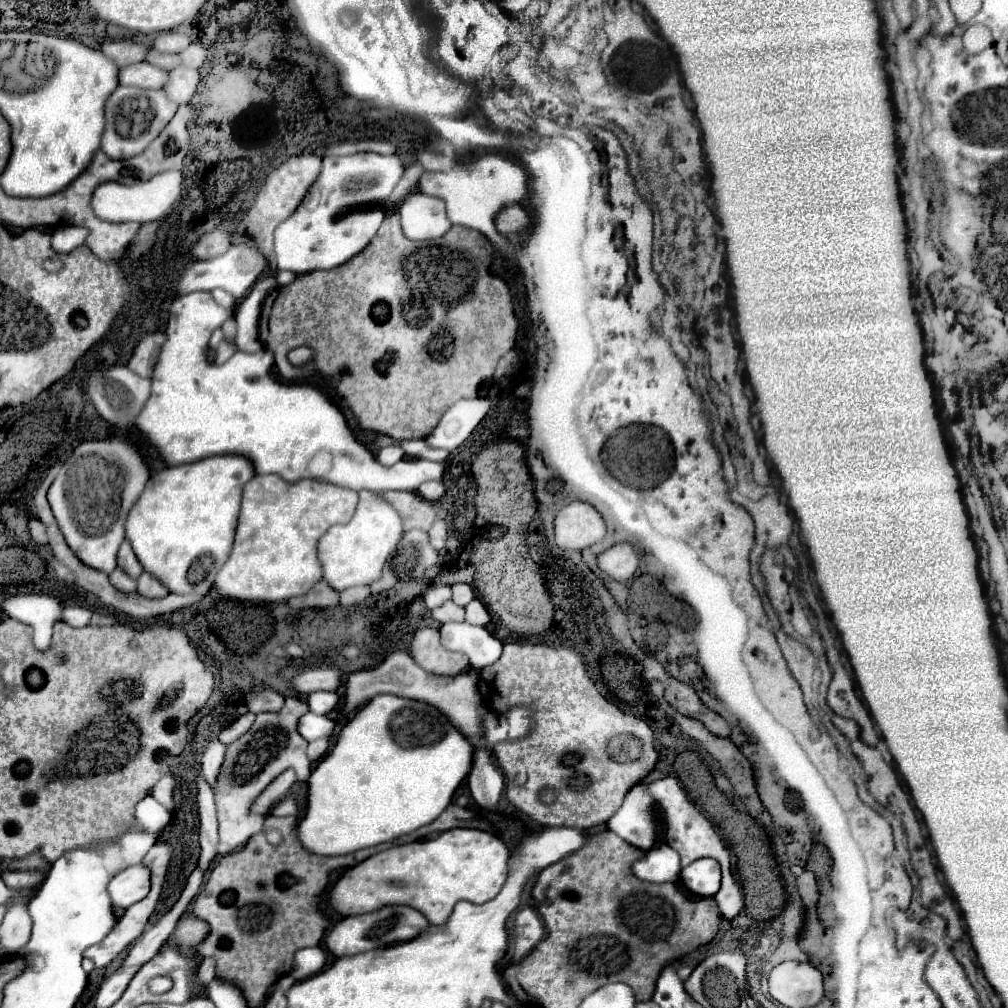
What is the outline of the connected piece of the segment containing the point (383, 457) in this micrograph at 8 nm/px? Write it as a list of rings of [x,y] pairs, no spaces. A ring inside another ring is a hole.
[[[398,445],[384,447],[384,449],[380,449],[380,453],[378,453],[378,461],[380,461],[384,467],[390,467],[390,465],[398,463],[402,457],[404,457],[404,451],[402,451]]]

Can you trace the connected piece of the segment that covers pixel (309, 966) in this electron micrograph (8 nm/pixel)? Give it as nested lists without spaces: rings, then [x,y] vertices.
[[[306,947],[306,949],[298,949],[294,953],[294,971],[290,971],[294,975],[296,981],[308,979],[316,973],[322,971],[326,963],[326,953],[320,947]]]

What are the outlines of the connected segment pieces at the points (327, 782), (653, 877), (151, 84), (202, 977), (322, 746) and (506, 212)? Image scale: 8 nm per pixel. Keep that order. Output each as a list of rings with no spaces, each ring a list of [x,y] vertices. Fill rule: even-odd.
[[[376,695],[364,707],[360,707],[360,711],[350,721],[346,721],[334,749],[316,765],[308,777],[306,815],[298,825],[298,839],[306,851],[314,855],[348,855],[352,851],[396,839],[422,825],[428,825],[448,807],[456,787],[472,767],[472,745],[446,721],[438,743],[410,749],[400,747],[392,737],[390,721],[402,709],[414,707],[418,705],[410,699]]]
[[[660,843],[632,863],[632,873],[646,883],[676,883],[680,877],[680,857],[672,847]]]
[[[146,61],[122,67],[118,71],[120,85],[132,85],[132,87],[140,87],[140,89],[162,89],[162,85],[166,81],[168,81],[168,71],[158,69]]]
[[[204,959],[202,961],[202,965],[200,965],[200,969],[198,969],[198,973],[196,973],[196,985],[200,985],[200,987],[208,987],[208,983],[214,979],[214,959]]]
[[[316,739],[316,741],[312,741],[310,745],[308,745],[308,757],[312,759],[312,761],[318,761],[324,753],[326,753],[326,749],[328,749],[328,743],[330,743],[330,739]]]
[[[510,205],[504,207],[498,215],[496,215],[496,227],[500,233],[518,233],[524,227],[528,227],[528,215],[520,205]]]

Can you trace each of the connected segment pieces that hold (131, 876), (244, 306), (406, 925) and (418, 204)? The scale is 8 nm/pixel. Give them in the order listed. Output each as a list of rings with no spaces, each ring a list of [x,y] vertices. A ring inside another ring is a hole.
[[[134,865],[120,871],[108,883],[108,895],[116,909],[126,909],[136,901],[144,899],[150,891],[150,875],[144,865]]]
[[[266,275],[262,279],[258,279],[256,285],[252,287],[252,291],[238,305],[238,309],[236,309],[236,325],[238,325],[236,347],[240,351],[252,353],[252,351],[258,351],[258,347],[262,349],[262,343],[258,339],[260,309],[262,309],[262,301],[268,295],[268,291],[272,287],[276,287],[276,285],[278,283],[276,283],[276,277],[274,275]]]
[[[384,907],[368,915],[356,915],[356,917],[338,921],[326,935],[326,947],[334,957],[346,957],[346,955],[356,955],[370,949],[416,939],[420,933],[426,931],[426,927],[428,927],[428,921],[424,919],[424,915],[418,915],[410,907]]]
[[[420,191],[410,193],[398,207],[398,213],[402,215],[402,231],[412,241],[438,239],[452,227],[444,201]]]

